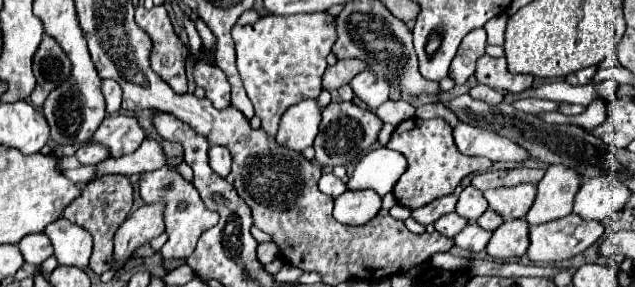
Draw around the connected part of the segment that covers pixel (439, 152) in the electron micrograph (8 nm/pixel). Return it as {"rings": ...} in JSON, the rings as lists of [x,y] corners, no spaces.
{"rings":[[[409,118],[409,120],[401,122],[395,128],[395,132],[391,134],[391,140],[387,142],[387,148],[395,150],[395,152],[401,152],[409,162],[405,174],[399,178],[399,182],[393,188],[397,204],[401,204],[409,210],[427,206],[429,202],[451,194],[467,174],[487,172],[493,164],[487,158],[463,156],[453,142],[451,126],[441,118],[435,118],[435,120]]]}

